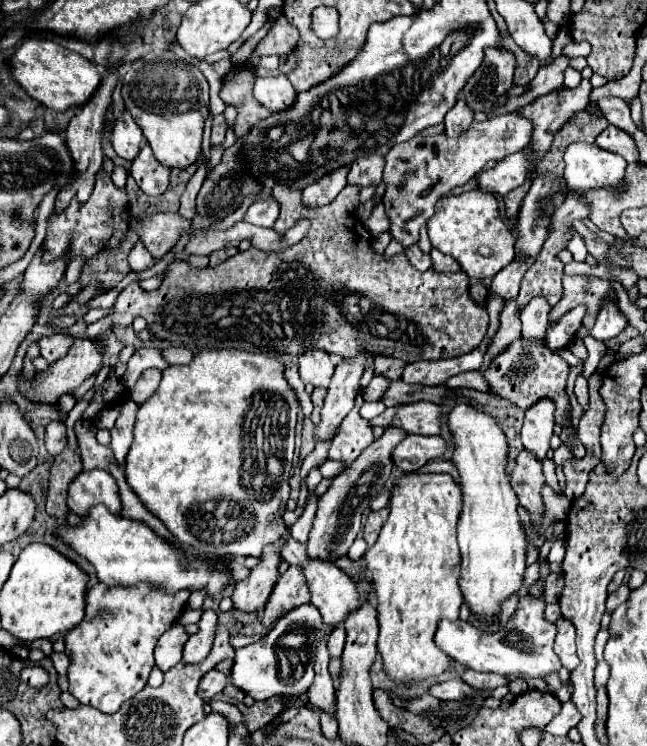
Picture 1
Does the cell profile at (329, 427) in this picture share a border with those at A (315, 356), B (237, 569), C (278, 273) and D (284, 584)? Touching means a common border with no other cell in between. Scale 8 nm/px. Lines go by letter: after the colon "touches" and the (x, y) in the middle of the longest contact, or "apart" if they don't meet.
A: touches (332, 374)
B: apart
C: touches (358, 352)
D: apart

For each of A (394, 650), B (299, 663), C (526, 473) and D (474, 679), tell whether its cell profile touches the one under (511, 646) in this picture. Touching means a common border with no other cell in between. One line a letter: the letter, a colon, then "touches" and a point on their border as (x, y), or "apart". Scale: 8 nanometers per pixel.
A: touches (436, 643)
B: apart
C: apart
D: touches (487, 672)

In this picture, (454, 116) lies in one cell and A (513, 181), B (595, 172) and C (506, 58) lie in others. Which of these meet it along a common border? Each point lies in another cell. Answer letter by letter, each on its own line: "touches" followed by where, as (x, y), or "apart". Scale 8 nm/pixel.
A: apart
B: apart
C: touches (466, 104)

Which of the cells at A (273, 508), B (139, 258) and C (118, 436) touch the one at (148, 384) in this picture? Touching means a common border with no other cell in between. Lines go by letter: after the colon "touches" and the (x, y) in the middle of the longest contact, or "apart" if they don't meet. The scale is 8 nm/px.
A: touches (155, 389)
B: apart
C: touches (134, 400)

